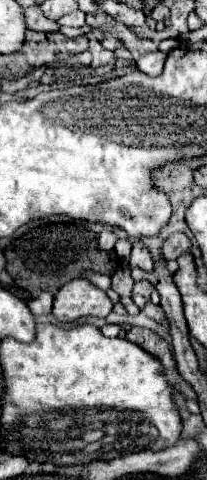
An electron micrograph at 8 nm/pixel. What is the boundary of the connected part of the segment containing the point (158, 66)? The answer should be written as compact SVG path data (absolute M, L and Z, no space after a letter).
M160 50L140 54L136 58L136 68L146 72L148 76L158 76L162 72L162 68L164 68L164 58L166 58L166 54L160 52Z

